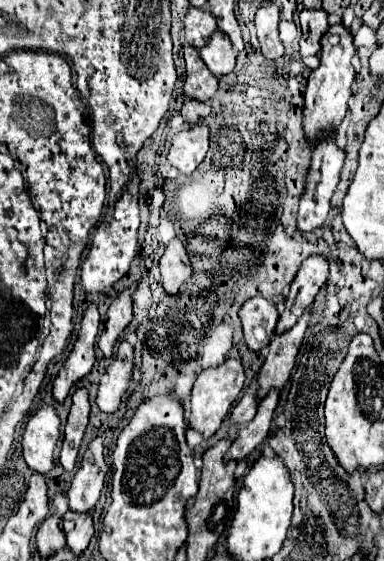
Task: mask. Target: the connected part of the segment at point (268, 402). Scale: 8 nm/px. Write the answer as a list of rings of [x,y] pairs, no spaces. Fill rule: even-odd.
[[[269,392],[261,402],[259,402],[259,408],[257,408],[257,414],[255,418],[243,426],[237,434],[237,438],[233,440],[231,448],[227,450],[225,454],[225,460],[235,460],[239,462],[241,458],[247,458],[269,434],[269,428],[271,428],[271,420],[273,420],[273,410],[277,406],[277,400],[279,400],[279,392]]]

